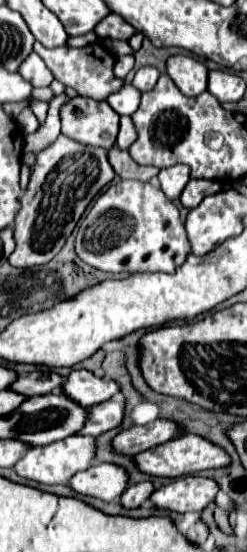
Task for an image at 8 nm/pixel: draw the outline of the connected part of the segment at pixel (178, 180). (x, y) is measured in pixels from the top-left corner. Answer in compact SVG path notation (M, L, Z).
M175 164L169 168L163 168L159 172L159 182L161 182L161 190L165 192L167 198L175 200L179 198L179 194L183 192L185 184L191 180L191 168L185 164Z

